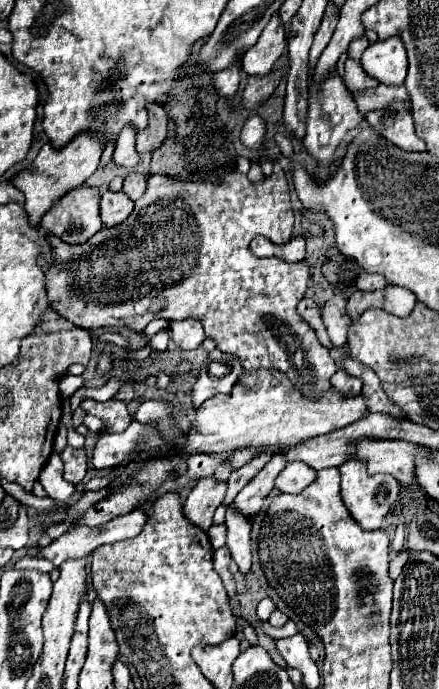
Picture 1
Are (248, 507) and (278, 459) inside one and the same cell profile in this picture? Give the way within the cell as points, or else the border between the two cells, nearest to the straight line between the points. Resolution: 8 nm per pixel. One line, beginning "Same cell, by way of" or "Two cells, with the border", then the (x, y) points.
Same cell, by way of (241, 501)

